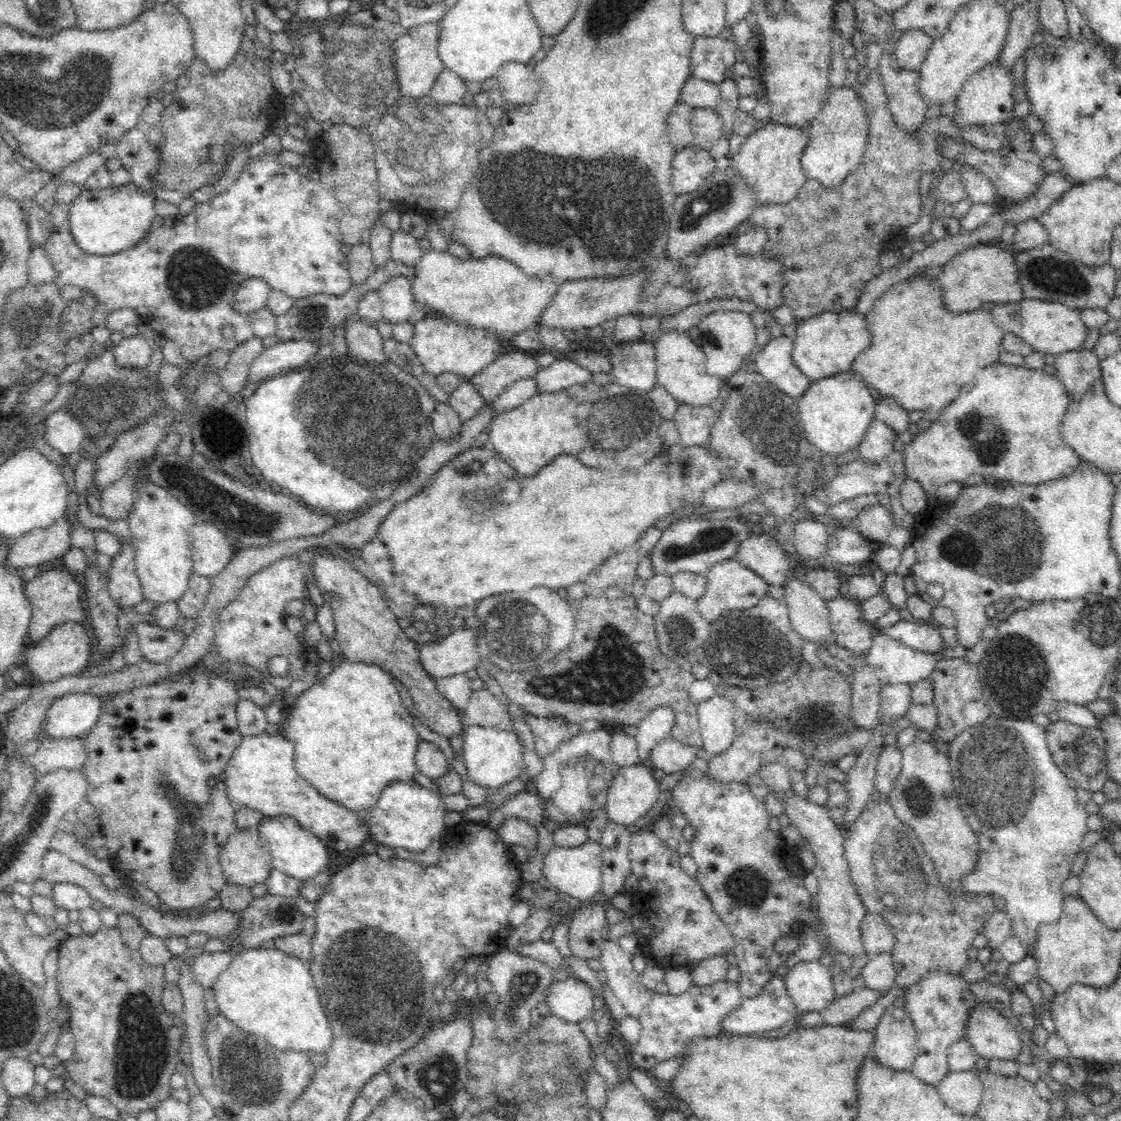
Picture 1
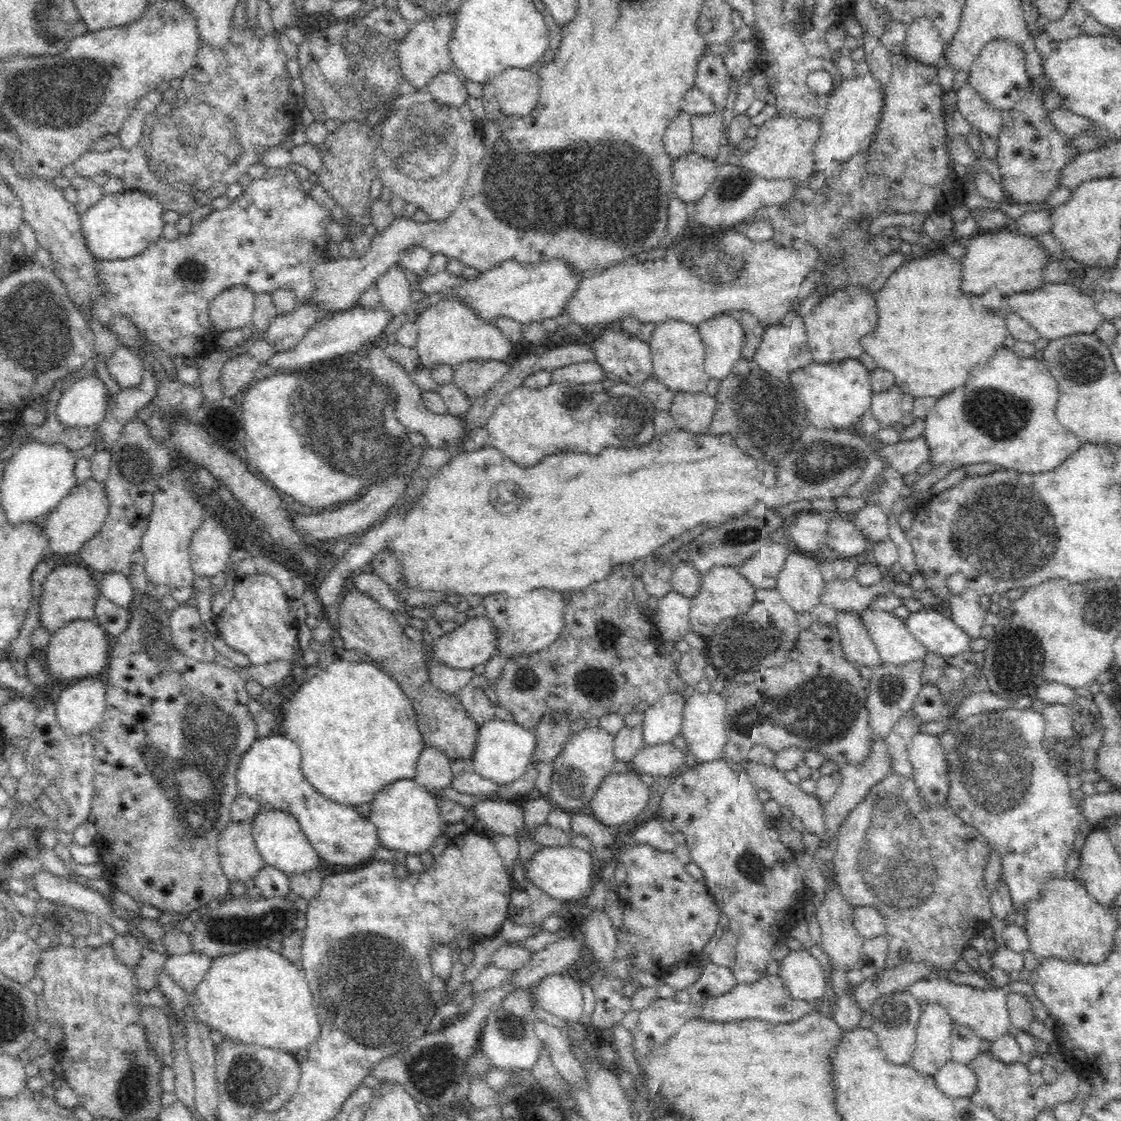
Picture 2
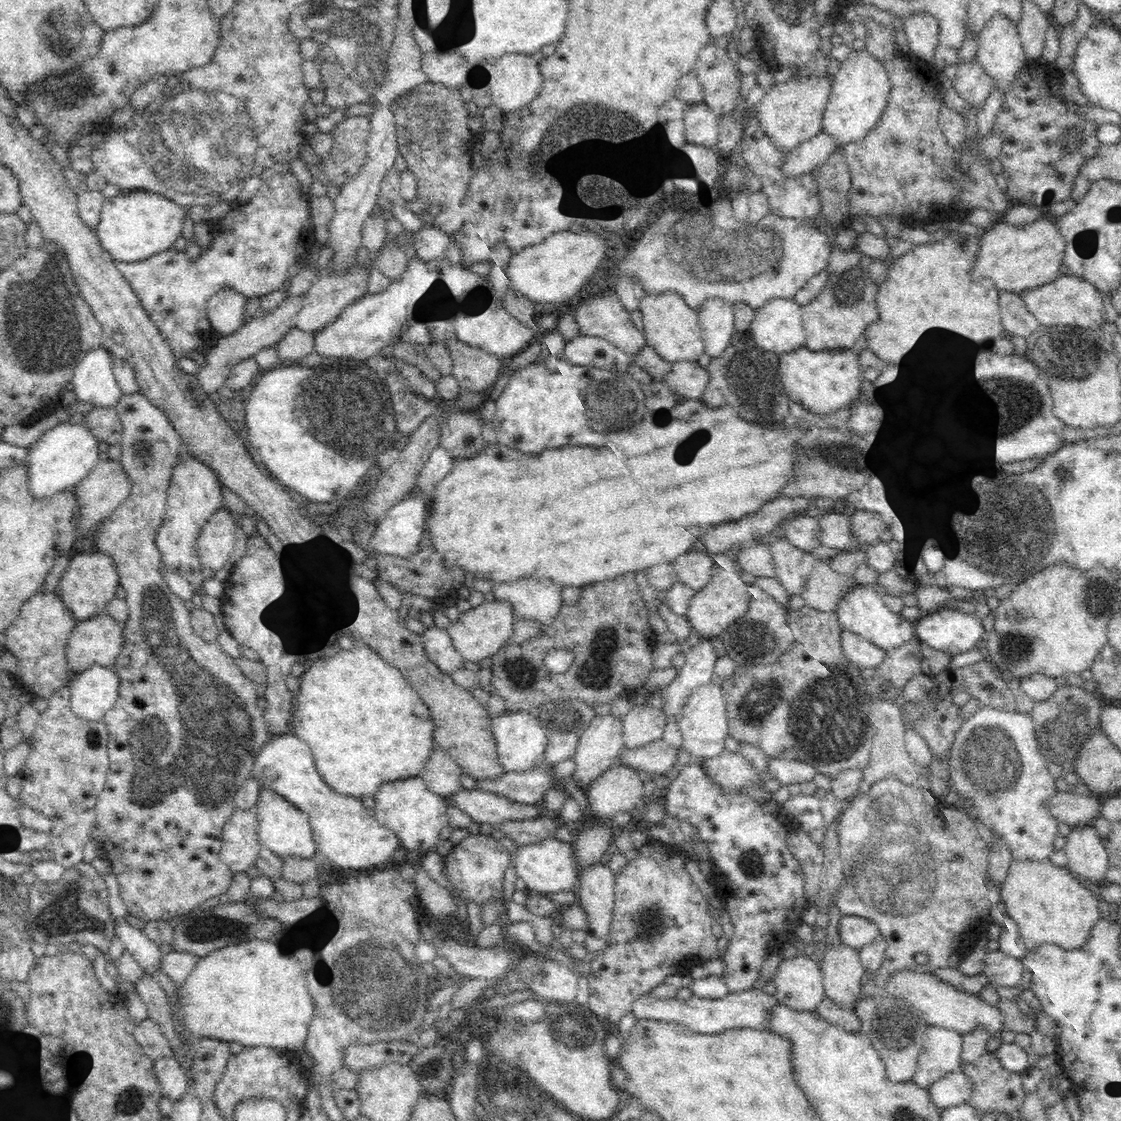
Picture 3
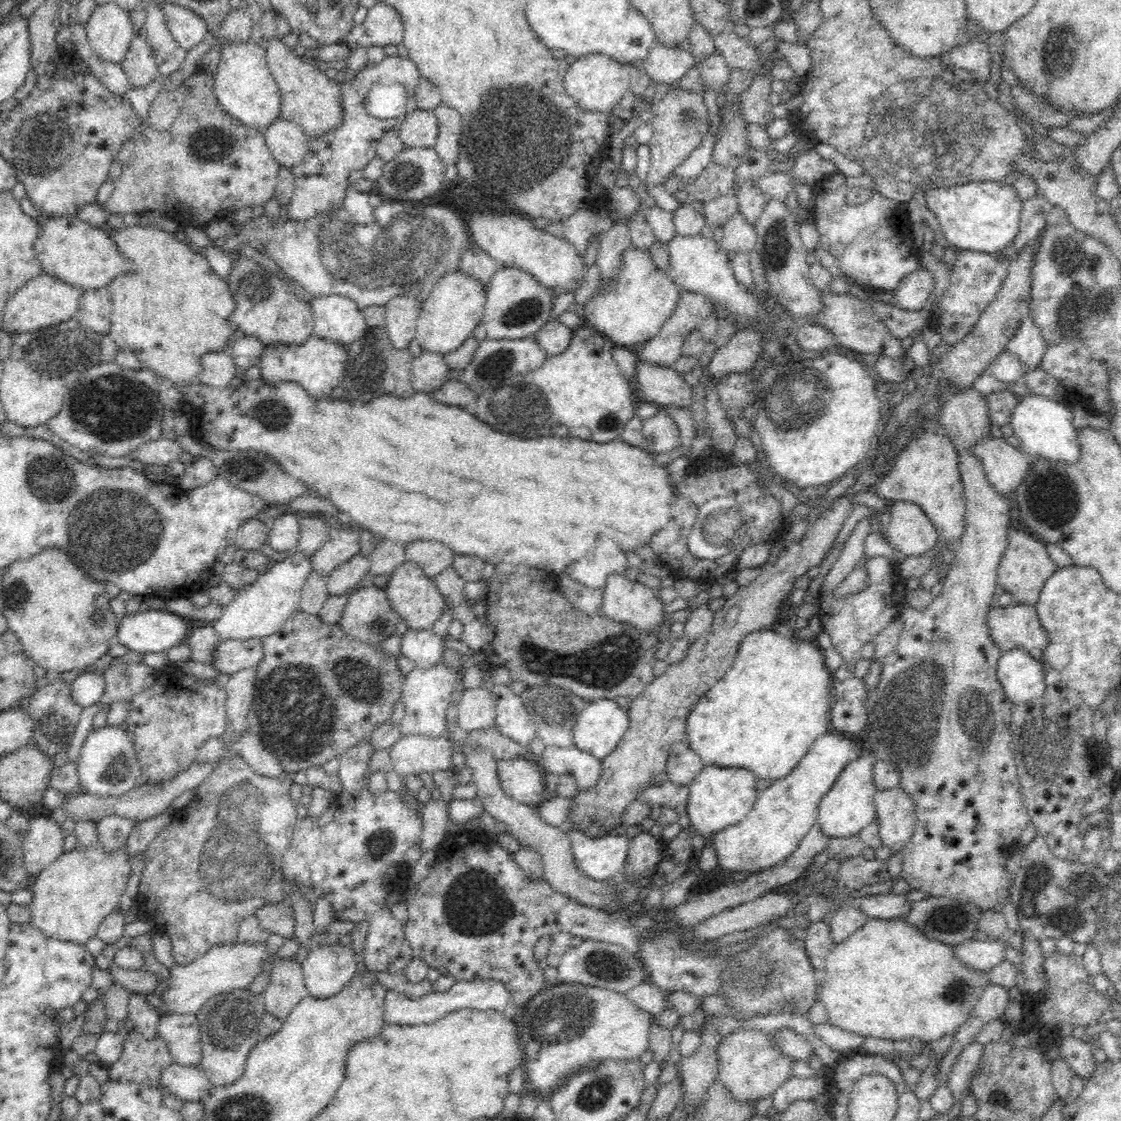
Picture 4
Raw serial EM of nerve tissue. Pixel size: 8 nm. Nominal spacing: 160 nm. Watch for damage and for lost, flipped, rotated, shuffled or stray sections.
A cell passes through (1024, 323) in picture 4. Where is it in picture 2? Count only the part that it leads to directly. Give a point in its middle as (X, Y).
(85, 403)

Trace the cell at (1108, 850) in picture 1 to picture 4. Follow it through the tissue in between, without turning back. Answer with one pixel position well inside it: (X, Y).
(44, 843)

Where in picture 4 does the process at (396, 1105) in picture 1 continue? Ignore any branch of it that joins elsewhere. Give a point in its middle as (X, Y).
(750, 1065)

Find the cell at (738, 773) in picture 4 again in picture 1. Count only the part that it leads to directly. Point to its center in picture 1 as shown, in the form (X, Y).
(407, 816)

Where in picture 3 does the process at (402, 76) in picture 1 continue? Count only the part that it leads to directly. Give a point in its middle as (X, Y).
(442, 7)

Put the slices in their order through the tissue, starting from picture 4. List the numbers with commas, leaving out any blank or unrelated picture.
4, 3, 2, 1

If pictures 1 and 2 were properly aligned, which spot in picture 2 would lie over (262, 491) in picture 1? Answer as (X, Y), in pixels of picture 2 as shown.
(261, 497)

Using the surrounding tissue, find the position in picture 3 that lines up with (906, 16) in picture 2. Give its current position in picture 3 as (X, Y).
(900, 16)

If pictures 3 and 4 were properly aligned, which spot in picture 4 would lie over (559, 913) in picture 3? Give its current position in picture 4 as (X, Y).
(566, 907)

